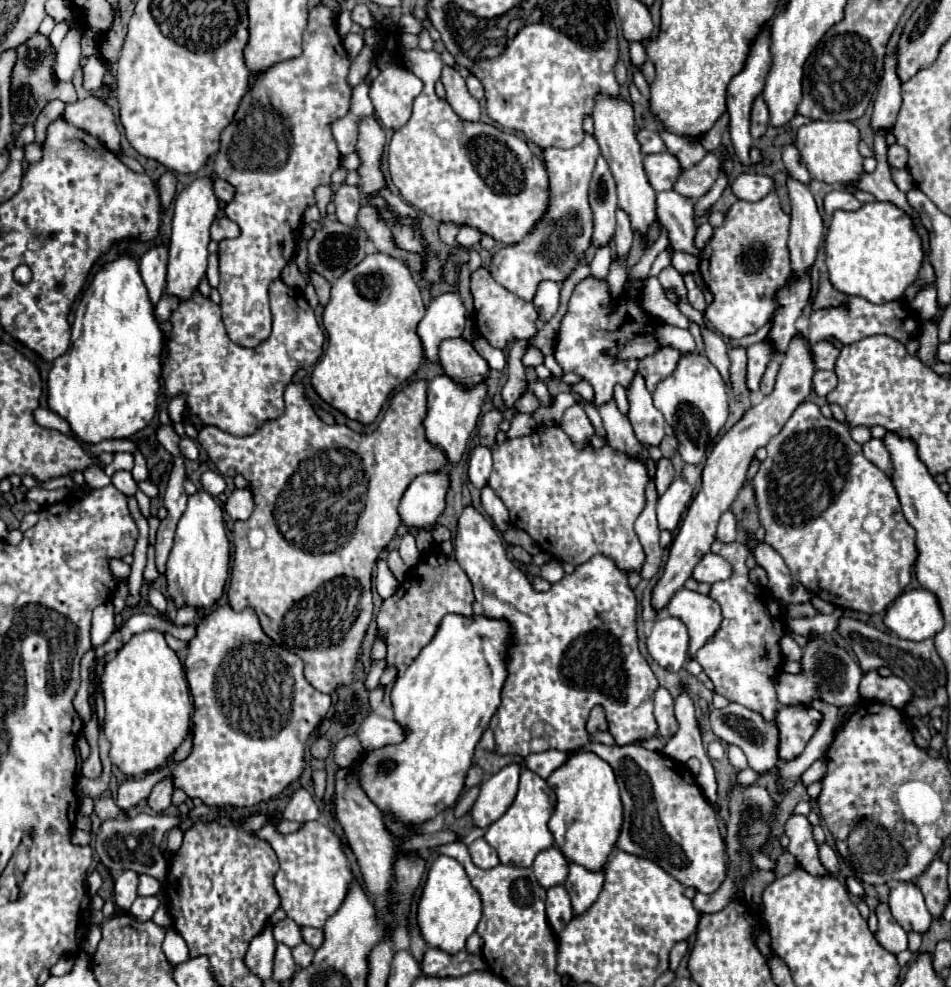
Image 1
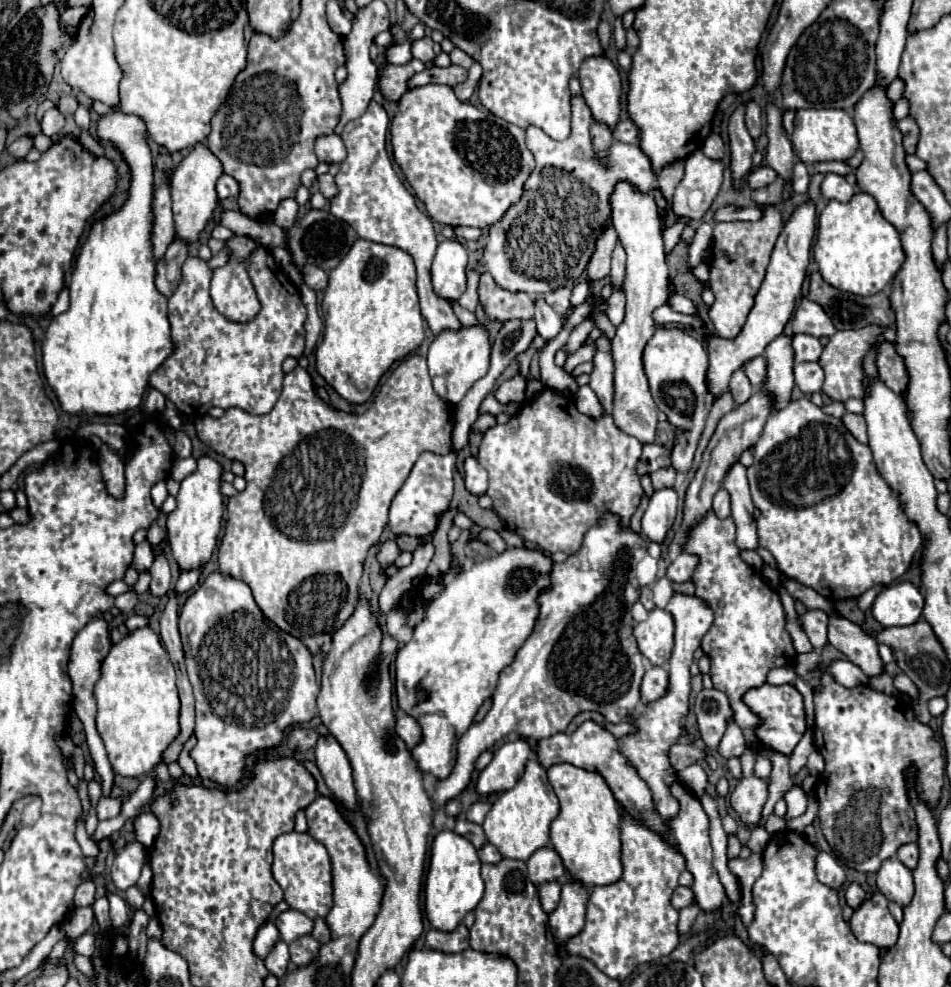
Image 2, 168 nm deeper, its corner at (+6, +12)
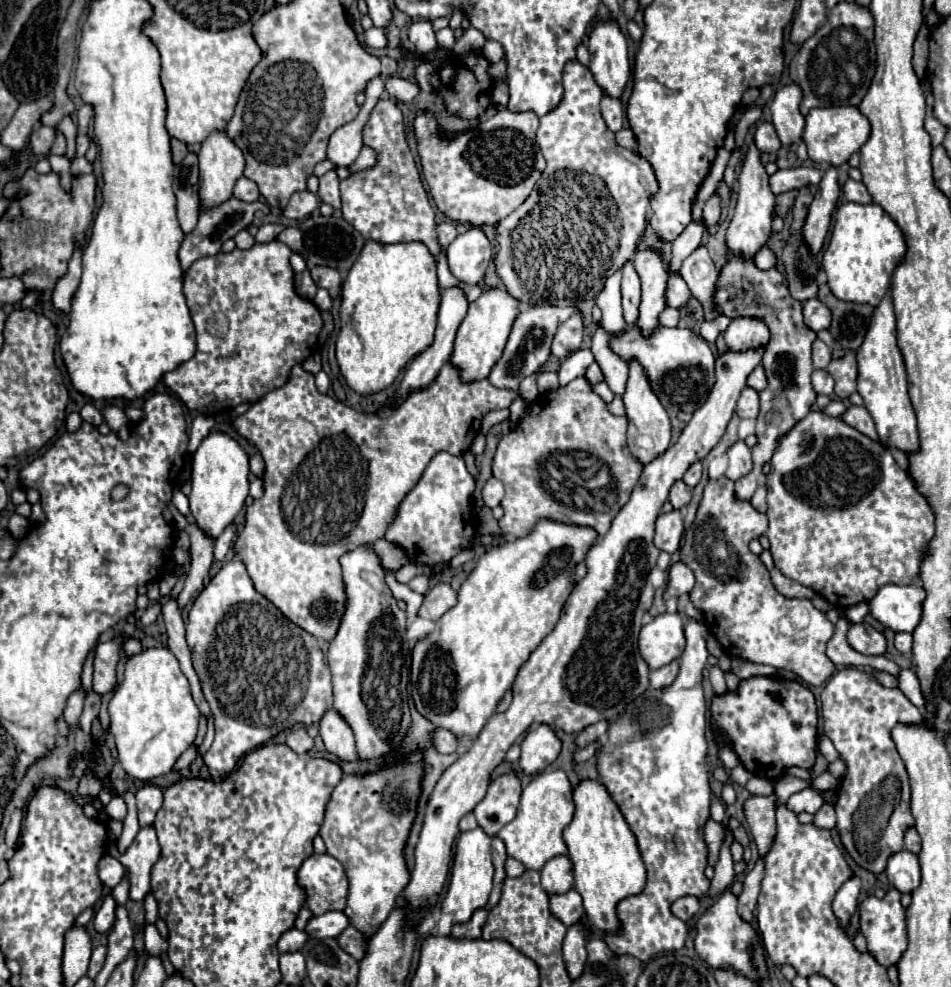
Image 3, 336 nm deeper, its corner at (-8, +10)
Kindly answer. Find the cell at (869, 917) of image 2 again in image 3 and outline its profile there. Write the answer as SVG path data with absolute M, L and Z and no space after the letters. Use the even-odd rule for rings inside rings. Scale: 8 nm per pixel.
M896 888L888 890L884 898L868 896L860 904L860 930L868 942L868 952L876 958L876 962L884 968L896 966L902 952L906 950L906 922L904 922L904 908L900 904L900 892Z

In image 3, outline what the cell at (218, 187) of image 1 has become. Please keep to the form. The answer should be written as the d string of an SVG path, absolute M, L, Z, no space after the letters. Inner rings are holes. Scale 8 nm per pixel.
M242 176L236 186L234 186L234 196L244 200L244 202L256 202L258 196L260 196L260 190L258 190L258 184L248 180L246 176Z

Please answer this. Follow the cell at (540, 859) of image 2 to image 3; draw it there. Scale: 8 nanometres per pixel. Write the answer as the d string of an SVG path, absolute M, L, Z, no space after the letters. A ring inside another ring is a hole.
M554 856L540 870L542 888L546 894L564 894L574 886L572 862L568 856Z

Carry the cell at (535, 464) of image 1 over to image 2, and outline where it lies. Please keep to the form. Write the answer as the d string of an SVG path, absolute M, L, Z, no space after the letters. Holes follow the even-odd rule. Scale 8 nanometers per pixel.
M544 388L542 390L542 396L536 396L534 400L528 400L526 404L522 404L520 412L510 418L506 424L496 424L492 426L490 430L484 432L484 438L482 438L482 444L480 444L480 452L478 452L478 460L480 464L488 470L488 496L494 500L494 512L502 518L504 526L512 532L516 532L518 536L522 536L524 540L530 540L530 542L536 542L540 544L544 550L548 550L550 554L554 554L556 550L562 550L564 554L574 554L578 552L578 548L582 546L582 538L584 534L596 526L600 522L600 518L604 518L604 514L612 512L620 518L620 524L622 526L630 526L630 518L632 514L636 512L638 504L640 504L640 498L644 494L642 486L640 486L640 478L638 478L638 472L636 472L636 466L640 462L640 456L642 456L642 444L638 440L634 440L632 436L624 434L622 430L616 428L612 416L602 416L598 420L594 418L588 418L584 414L580 414L574 406L574 398L572 396L566 396L566 394L558 394L556 390L550 390L550 388Z

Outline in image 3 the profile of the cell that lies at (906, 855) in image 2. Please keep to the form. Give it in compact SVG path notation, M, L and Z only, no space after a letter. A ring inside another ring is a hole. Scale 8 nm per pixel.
M914 826L908 828L906 834L904 834L904 848L910 850L910 852L914 852L914 854L920 852L920 836L918 836L918 832L916 832Z

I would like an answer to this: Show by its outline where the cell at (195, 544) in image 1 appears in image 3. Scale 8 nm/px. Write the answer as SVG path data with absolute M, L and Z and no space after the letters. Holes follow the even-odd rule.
M210 432L198 450L194 452L192 460L192 492L190 492L190 510L196 518L196 524L202 530L208 530L212 538L218 538L222 530L234 522L236 514L244 508L244 500L248 496L248 454L246 450L228 436L226 432Z

